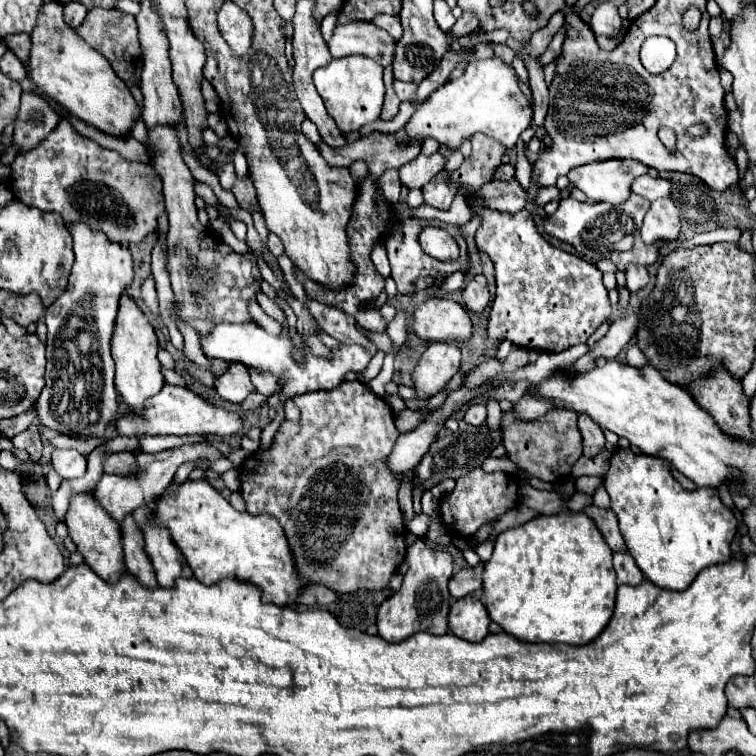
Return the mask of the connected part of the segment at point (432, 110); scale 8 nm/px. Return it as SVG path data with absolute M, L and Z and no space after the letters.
M490 58L472 62L460 78L448 80L434 94L430 94L416 108L404 126L404 132L406 140L424 142L426 138L434 138L448 150L460 150L462 142L470 140L476 132L482 132L512 148L518 142L520 134L530 126L530 122L532 108L518 88L514 68L506 66L500 58Z

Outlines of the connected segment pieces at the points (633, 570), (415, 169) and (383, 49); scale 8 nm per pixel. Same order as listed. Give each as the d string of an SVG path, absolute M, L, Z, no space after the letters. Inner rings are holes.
M616 552L614 554L614 572L616 572L616 582L618 586L628 584L628 586L638 586L644 580L644 574L636 566L634 558L628 552Z
M438 152L432 156L418 154L412 162L400 168L400 184L406 186L408 190L422 188L426 182L432 180L432 176L436 176L444 168L444 164L446 160Z
M348 22L334 28L328 48L334 58L360 54L386 68L394 60L396 40L372 22Z

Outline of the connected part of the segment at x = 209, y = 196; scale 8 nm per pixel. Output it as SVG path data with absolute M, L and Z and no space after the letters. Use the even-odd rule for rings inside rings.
M196 182L196 194L202 196L202 198L206 200L206 204L210 204L210 206L216 206L216 204L218 204L218 198L216 198L214 192L210 190L210 186L206 186L206 184L202 184L202 182Z

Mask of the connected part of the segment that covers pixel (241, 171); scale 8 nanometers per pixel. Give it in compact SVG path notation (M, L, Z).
M234 150L234 166L236 166L238 178L246 178L248 176L248 162L246 162L246 156L240 150Z

